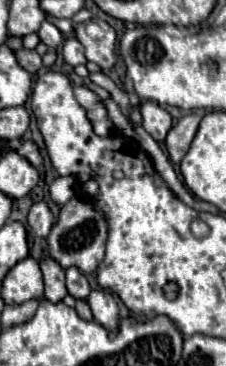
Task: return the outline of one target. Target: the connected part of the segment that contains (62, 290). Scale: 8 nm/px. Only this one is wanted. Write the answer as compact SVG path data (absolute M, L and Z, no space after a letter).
M48 257L40 267L44 275L44 299L48 299L50 303L60 303L68 295L64 269L58 269L58 265L54 265L54 261L50 261Z

